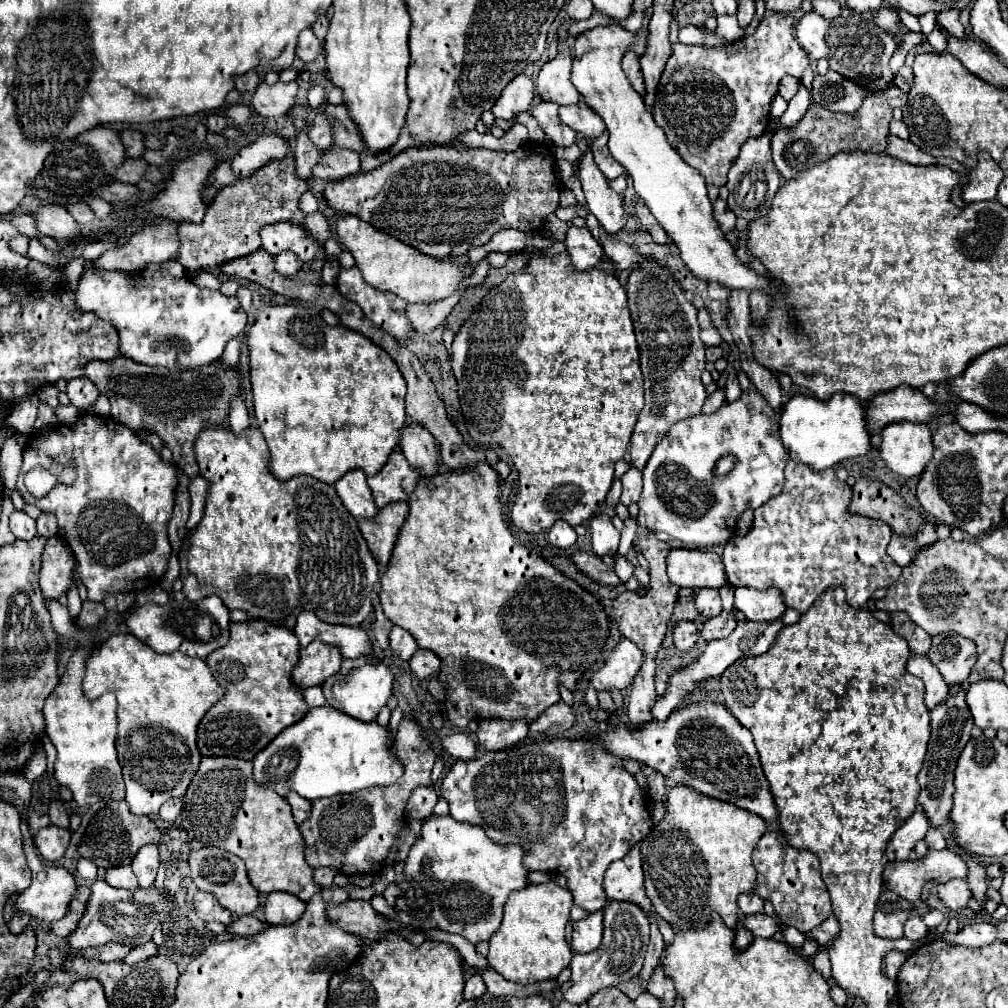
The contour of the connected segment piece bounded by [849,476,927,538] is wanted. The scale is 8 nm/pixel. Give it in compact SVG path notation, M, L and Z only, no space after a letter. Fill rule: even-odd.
M863 476L853 484L853 500L849 504L849 512L879 518L897 530L903 538L915 538L919 524L927 520L925 514L909 508L905 500L895 494L895 490Z

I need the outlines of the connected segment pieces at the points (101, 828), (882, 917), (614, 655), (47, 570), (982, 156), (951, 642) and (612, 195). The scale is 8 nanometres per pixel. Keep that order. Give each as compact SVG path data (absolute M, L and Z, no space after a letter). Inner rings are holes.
M109 802L103 806L89 822L87 832L79 844L79 854L91 862L95 862L101 868L115 868L115 866L127 866L131 864L133 856L139 852L145 844L157 844L161 838L161 832L157 824L149 816L133 816L127 808L127 802ZM133 828L137 828L137 834L131 834Z
M883 890L877 900L877 910L873 918L875 934L881 938L897 940L903 936L903 924L907 922L909 914L913 910L913 904L909 904L905 898Z
M621 640L615 650L605 660L603 668L597 670L591 676L591 684L597 692L613 690L625 690L633 684L635 674L639 672L643 664L641 650L631 640Z
M59 536L47 538L39 572L39 586L43 590L43 596L59 598L61 594L65 594L73 580L71 570L73 570L73 554L69 544Z
M979 152L977 160L977 166L969 172L969 182L961 190L961 198L967 204L979 200L995 200L997 186L1005 176L999 164L987 152Z
M939 634L927 656L949 686L963 684L977 660L975 644L959 634Z
M591 152L583 154L579 178L583 184L589 212L599 220L601 228L607 234L619 232L627 222L625 210L623 210L623 196L609 188L609 182L593 162Z

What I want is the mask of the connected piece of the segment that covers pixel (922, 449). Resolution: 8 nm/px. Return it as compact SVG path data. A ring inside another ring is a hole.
M895 422L883 428L881 432L881 456L887 462L887 466L905 478L921 478L921 472L925 472L925 464L933 458L933 440L931 430L927 424L915 424L915 422Z

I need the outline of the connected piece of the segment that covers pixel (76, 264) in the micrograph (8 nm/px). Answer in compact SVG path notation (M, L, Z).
M77 258L77 260L73 260L73 262L69 262L69 266L65 268L65 282L67 287L70 290L75 290L77 288L77 284L79 284L79 278L81 278L81 274L83 274L83 260L81 258Z

